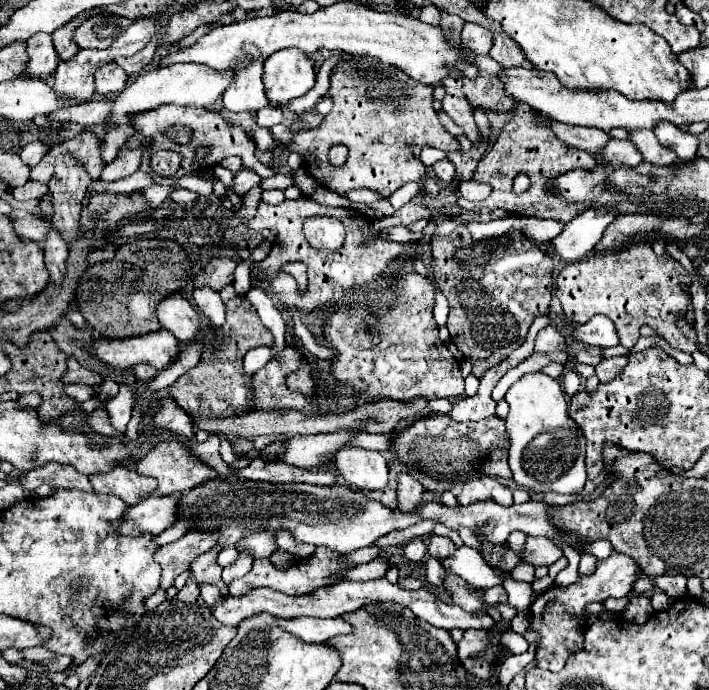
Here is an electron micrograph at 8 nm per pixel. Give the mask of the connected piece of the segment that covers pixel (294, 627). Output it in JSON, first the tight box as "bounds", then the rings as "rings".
{"bounds":[279,617,351,643],"rings":[[[299,617],[299,619],[279,619],[279,627],[287,629],[291,635],[299,637],[307,643],[325,643],[335,635],[351,633],[351,625],[343,617],[335,619],[315,619],[315,617]]]}

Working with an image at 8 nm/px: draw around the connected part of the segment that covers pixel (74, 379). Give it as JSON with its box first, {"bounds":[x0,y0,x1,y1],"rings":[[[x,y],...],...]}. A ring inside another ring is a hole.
{"bounds":[63,357,106,385],"rings":[[[69,357],[69,369],[67,373],[63,375],[63,381],[65,383],[85,383],[85,385],[97,385],[105,381],[106,375],[93,373],[93,371],[87,371],[85,367],[81,367],[73,357]]]}

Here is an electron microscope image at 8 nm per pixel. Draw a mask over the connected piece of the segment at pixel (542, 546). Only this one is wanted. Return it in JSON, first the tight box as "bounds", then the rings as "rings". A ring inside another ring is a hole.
{"bounds":[523,537,563,565],"rings":[[[527,537],[525,551],[523,551],[523,561],[531,565],[551,565],[563,555],[561,547],[555,545],[551,539],[543,537]]]}

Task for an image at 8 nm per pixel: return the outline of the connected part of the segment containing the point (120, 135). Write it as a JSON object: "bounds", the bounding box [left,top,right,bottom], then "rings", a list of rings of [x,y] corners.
{"bounds":[101,63,231,165],"rings":[[[175,63],[175,65],[167,65],[167,67],[141,73],[133,83],[127,83],[127,87],[111,103],[111,113],[105,119],[107,131],[105,131],[103,145],[101,145],[103,165],[109,165],[111,161],[115,161],[125,141],[137,135],[137,129],[133,127],[135,115],[153,111],[159,105],[169,105],[169,103],[209,107],[223,95],[227,85],[231,85],[231,71],[215,71],[207,65],[195,65],[195,63]]]}

